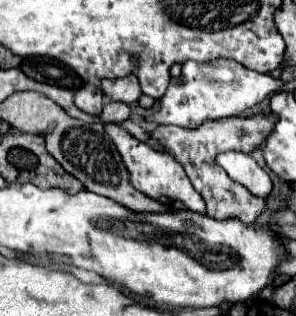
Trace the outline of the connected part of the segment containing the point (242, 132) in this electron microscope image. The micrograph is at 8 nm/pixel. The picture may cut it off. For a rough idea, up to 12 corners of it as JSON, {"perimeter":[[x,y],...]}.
{"perimeter":[[277,115],[159,125],[151,137],[183,165],[213,219],[245,225],[267,203],[215,163],[253,151]]}

